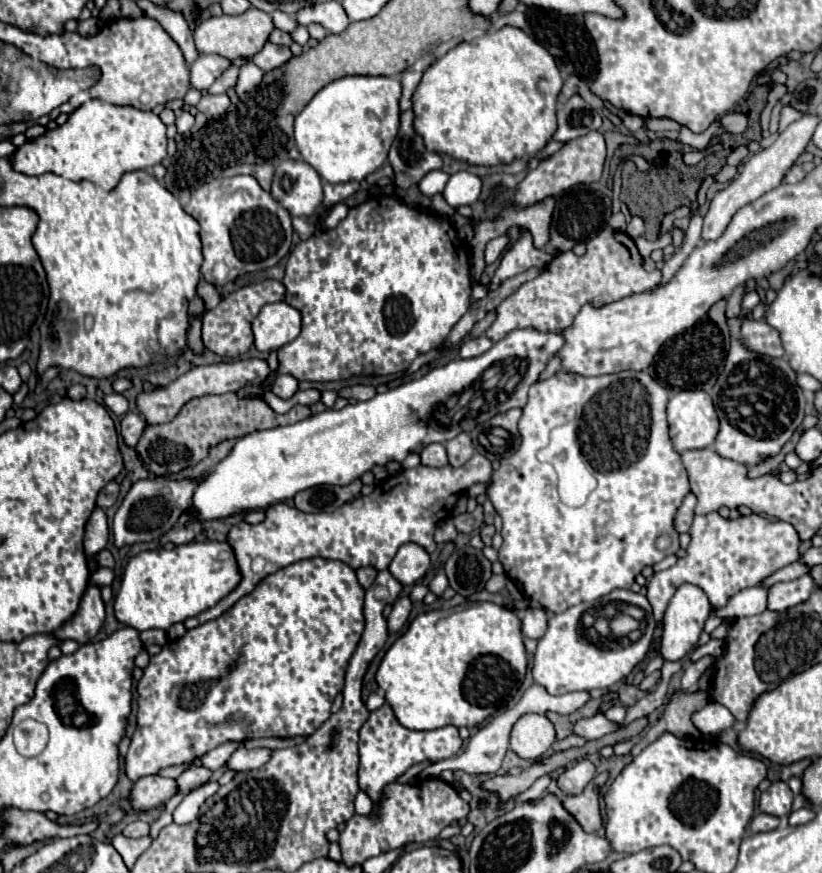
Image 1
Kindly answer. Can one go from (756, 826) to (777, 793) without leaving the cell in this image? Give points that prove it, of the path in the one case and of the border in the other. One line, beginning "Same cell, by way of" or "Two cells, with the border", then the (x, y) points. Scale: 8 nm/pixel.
Two cells, with the border (760, 812), (768, 813), (769, 815), (776, 815), (777, 817), (780, 817), (782, 820)

